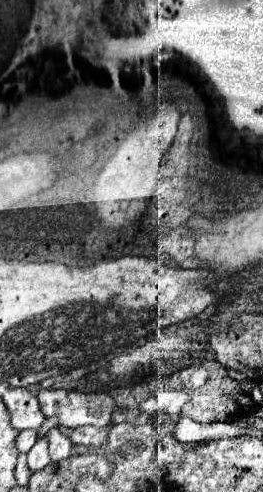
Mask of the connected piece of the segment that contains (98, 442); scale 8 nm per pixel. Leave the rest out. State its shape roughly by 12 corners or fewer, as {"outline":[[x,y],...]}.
{"outline":[[107,426],[59,428],[73,444],[103,446]]}

